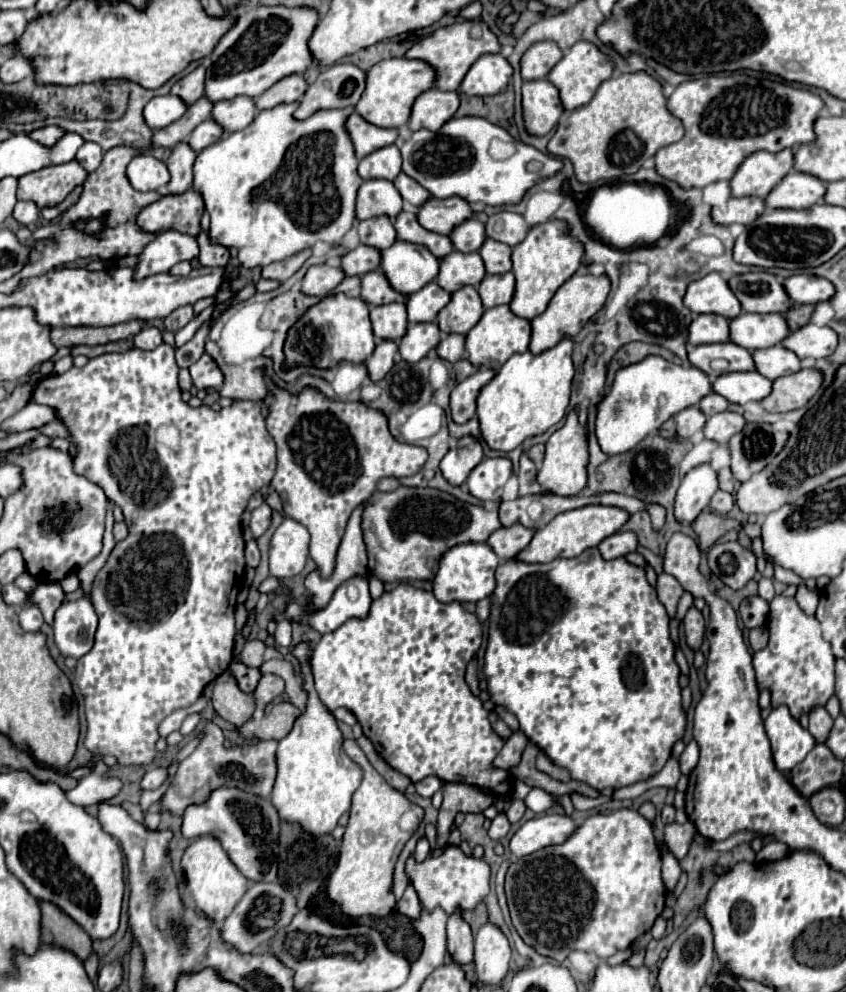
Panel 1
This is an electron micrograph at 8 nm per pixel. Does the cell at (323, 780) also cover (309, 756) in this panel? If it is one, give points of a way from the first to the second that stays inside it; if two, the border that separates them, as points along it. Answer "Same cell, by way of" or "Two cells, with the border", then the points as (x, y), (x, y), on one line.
Same cell, by way of (317, 767)

